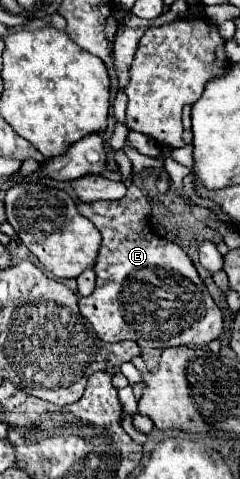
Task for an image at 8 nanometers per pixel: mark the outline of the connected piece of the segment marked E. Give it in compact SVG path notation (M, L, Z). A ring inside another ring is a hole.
M129 185L127 195L119 201L95 201L95 203L77 203L77 209L87 217L101 233L101 251L95 263L97 287L93 295L79 299L79 309L83 317L95 327L97 335L107 343L117 343L131 339L139 347L149 349L167 349L167 347L199 347L217 339L223 331L221 309L211 299L205 283L201 281L189 255L175 243L159 237L151 227L151 205L149 199L141 193L139 187Z

